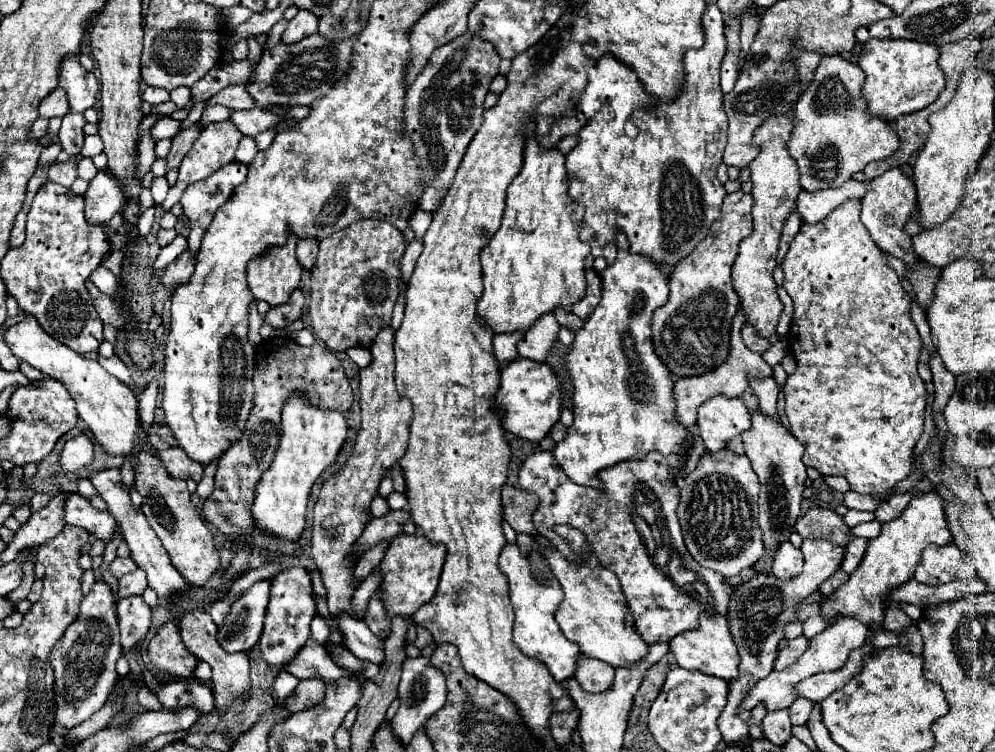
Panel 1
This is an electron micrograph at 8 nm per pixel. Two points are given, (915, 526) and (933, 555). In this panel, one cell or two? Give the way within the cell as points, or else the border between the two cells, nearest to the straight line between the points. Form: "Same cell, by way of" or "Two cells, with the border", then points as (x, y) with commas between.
Two cells, with the border (913, 579), (913, 571), (917, 561), (920, 561), (924, 548), (933, 543), (944, 545), (951, 542)

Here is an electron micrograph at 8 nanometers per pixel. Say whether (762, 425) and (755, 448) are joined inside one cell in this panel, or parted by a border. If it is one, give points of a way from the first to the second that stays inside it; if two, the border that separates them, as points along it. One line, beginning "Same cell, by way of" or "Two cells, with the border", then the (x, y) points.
Same cell, by way of (758, 437)

